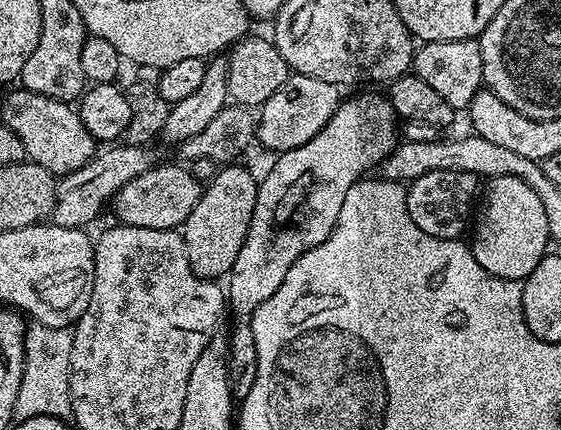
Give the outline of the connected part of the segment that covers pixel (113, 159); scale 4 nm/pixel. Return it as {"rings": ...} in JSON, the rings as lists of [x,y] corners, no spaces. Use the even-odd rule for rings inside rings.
{"rings":[[[126,142],[125,147],[117,146],[121,145],[109,145],[98,150],[82,167],[57,179],[51,222],[60,227],[88,228],[88,223],[100,213],[101,206],[104,203],[106,206],[120,187],[154,166],[155,158],[148,146],[137,147],[130,142]]]}

